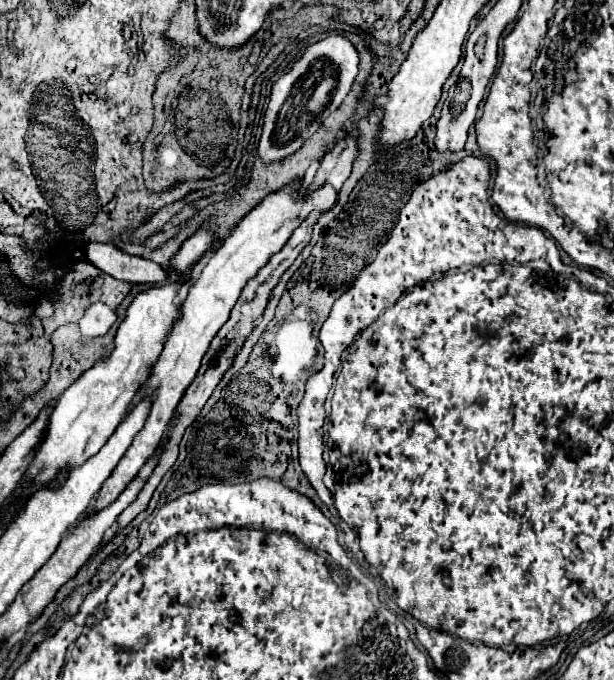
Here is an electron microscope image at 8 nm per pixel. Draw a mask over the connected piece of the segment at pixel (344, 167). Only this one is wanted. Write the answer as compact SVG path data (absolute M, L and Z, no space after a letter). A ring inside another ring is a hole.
M352 131L348 137L340 139L322 159L312 189L320 189L326 183L330 183L336 191L342 187L342 183L348 179L352 163L356 159L356 135L358 131Z

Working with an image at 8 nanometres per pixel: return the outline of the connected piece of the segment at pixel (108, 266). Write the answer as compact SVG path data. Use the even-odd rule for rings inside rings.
M90 243L86 249L88 261L98 267L100 271L112 275L114 279L126 283L162 283L168 279L168 273L154 261L128 255L120 251L116 245L108 243Z

